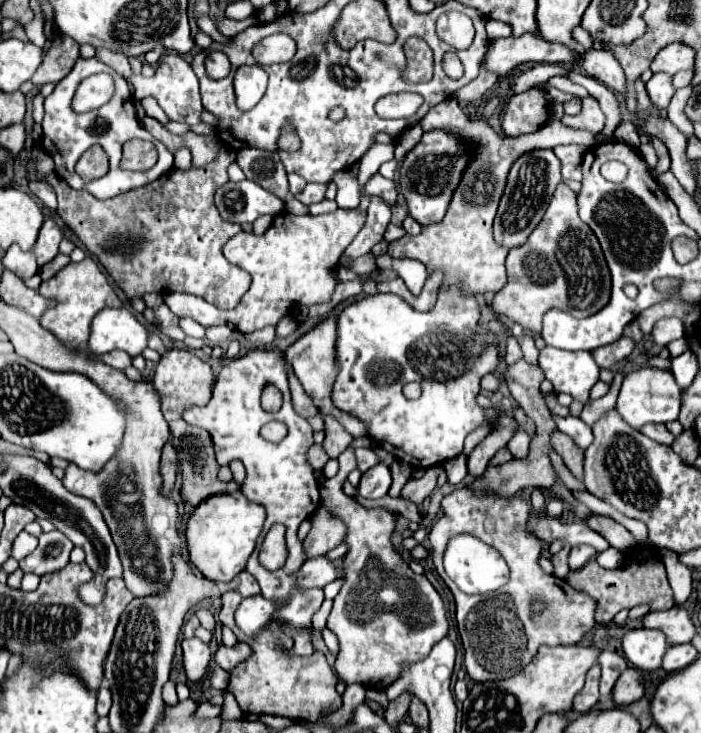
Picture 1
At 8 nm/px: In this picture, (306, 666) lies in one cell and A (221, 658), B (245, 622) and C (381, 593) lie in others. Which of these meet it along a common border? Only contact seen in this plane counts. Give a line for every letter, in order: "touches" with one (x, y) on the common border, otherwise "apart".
A: touches (246, 658)
B: touches (239, 625)
C: touches (336, 673)

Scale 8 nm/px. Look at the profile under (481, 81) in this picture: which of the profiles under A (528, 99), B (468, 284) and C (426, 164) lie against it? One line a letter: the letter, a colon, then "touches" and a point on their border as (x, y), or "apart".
A: apart
B: touches (457, 101)
C: apart

